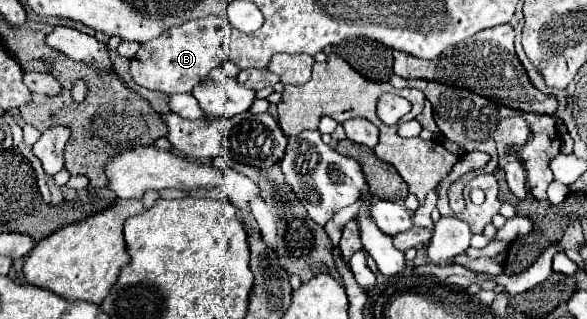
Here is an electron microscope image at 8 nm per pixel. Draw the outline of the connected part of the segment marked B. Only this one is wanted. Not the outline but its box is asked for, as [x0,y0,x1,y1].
[130,17,232,95]

